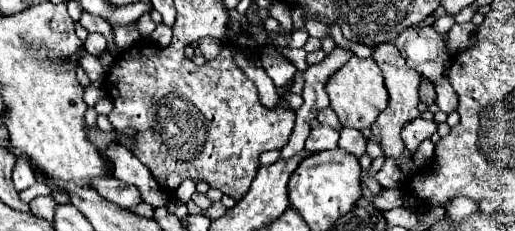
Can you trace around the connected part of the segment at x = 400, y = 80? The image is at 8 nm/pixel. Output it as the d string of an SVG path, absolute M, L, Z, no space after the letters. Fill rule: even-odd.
M390 43L390 45L378 45L378 49L374 49L374 61L378 63L378 67L380 67L382 73L384 73L386 89L388 89L388 93L390 93L390 109L386 109L386 111L382 111L382 113L378 115L378 119L376 119L374 125L372 125L372 137L370 137L370 139L374 139L374 141L380 143L384 155L386 155L386 157L392 157L392 159L396 161L398 169L400 169L406 177L412 177L414 171L418 173L418 169L414 169L412 153L406 149L406 145L404 145L400 133L402 133L402 127L404 127L408 121L420 117L420 111L418 111L416 107L418 107L418 103L420 103L420 101L418 101L418 85L420 85L420 81L422 81L422 75L406 65L404 57L400 55L400 51L398 51L392 43Z

